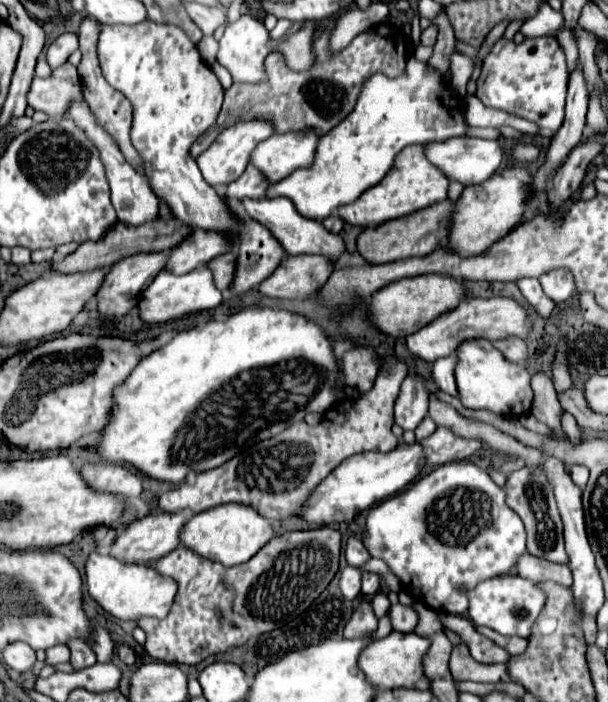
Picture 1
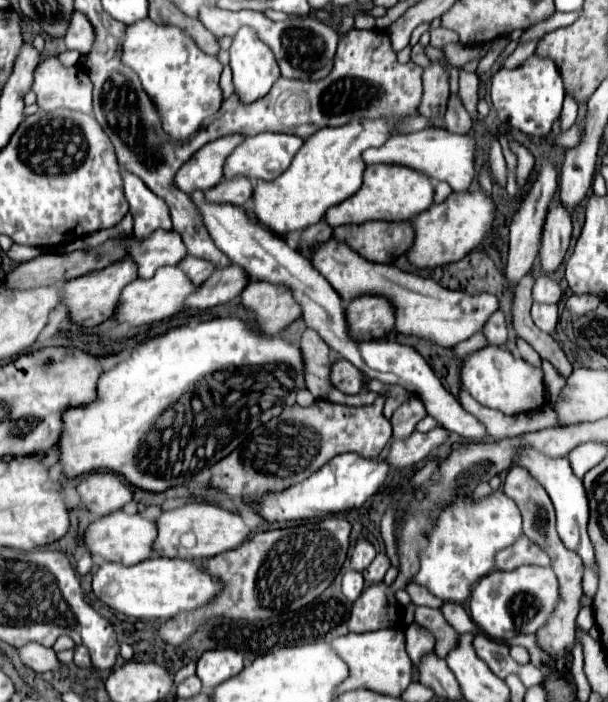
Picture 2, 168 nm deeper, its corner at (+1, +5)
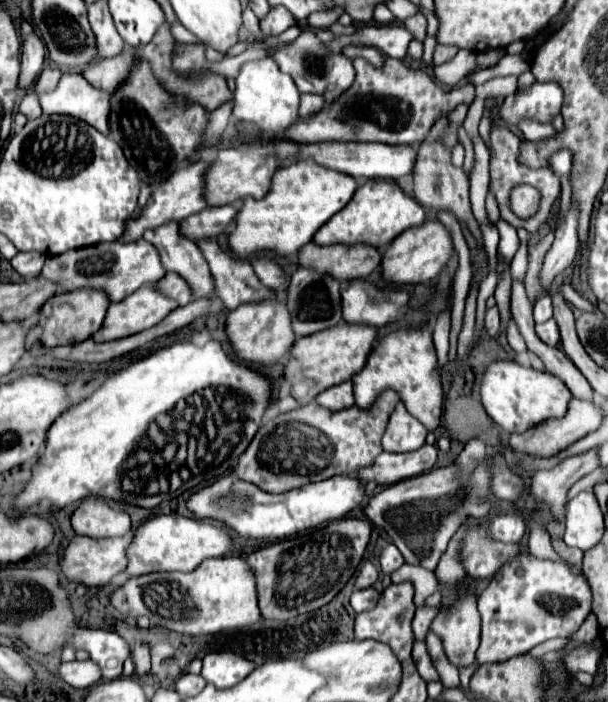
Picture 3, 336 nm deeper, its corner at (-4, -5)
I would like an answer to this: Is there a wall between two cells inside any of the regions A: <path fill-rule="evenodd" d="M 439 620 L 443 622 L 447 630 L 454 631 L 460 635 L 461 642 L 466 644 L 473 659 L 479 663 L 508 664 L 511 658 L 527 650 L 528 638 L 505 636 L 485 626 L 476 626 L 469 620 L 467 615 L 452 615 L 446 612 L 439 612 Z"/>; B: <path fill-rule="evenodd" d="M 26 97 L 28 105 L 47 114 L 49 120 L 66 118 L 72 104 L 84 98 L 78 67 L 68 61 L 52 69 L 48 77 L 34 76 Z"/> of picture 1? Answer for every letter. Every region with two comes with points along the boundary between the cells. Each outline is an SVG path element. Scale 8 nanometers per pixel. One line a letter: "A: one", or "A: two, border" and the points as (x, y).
A: two, border (476, 626), (480, 632), (514, 655)
B: one

